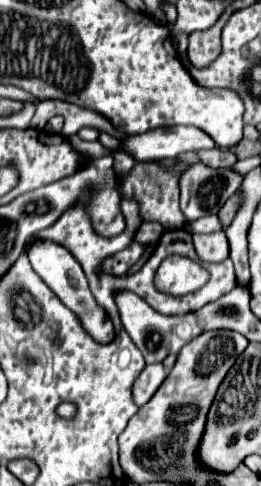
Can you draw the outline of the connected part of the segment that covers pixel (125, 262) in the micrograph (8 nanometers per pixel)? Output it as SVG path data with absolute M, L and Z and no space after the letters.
M133 241L125 251L117 253L115 257L109 257L107 263L103 265L103 271L117 273L117 275L125 275L145 255L145 249L147 249L147 245Z

